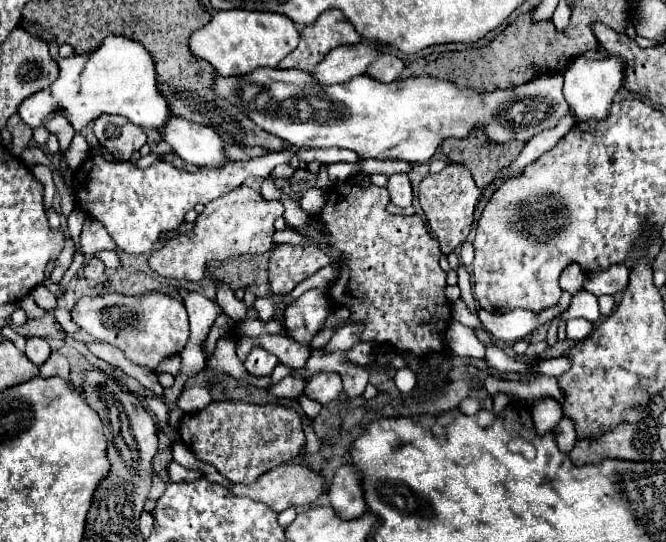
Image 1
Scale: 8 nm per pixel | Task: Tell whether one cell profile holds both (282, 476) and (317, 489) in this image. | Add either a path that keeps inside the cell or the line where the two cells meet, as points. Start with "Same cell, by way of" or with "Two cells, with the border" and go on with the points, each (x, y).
Same cell, by way of (300, 479)

